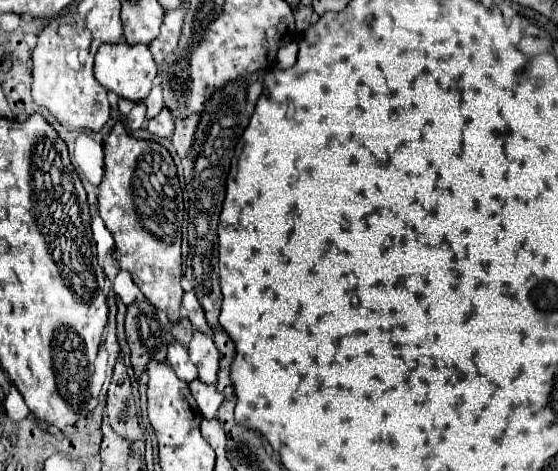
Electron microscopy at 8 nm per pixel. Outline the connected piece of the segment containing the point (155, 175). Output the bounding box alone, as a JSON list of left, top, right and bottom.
[99,121,183,323]

